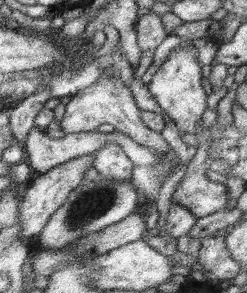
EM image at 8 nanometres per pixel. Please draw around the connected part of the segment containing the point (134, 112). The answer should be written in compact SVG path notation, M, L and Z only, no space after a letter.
M105 77L99 79L97 83L77 92L72 99L65 105L65 113L59 124L61 130L67 134L78 132L97 131L101 124L112 124L115 131L121 131L122 134L129 136L133 141L145 146L157 155L169 155L171 157L168 174L175 172L175 168L179 166L178 156L172 150L171 146L163 139L160 132L155 132L152 128L144 123L141 117L141 110L137 107L135 99L133 99L132 91L129 86L127 88L125 82L119 81L117 77Z

